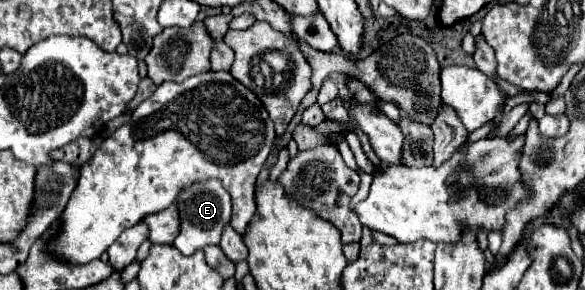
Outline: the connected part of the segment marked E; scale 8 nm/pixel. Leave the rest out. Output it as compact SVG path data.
M216 178L206 180L206 182L194 182L194 186L188 186L186 190L182 190L182 194L178 196L176 206L178 206L178 214L182 218L182 224L180 224L178 238L174 240L174 246L182 254L190 256L198 248L204 248L204 246L220 242L222 230L230 222L230 210L232 210L230 194L224 190L222 182L218 182Z

